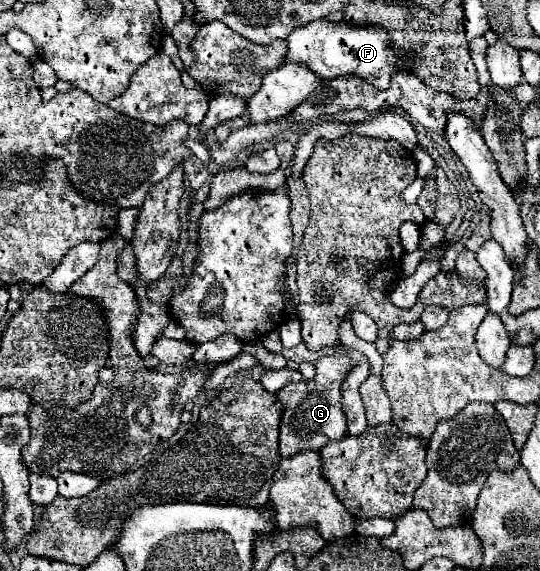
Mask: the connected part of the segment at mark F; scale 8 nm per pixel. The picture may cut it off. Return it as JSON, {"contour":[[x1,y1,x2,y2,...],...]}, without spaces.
{"contour":[[313,20,301,28,295,28,287,36,285,62,305,64,319,80,335,78,341,74,357,74,371,82,375,88,389,88,389,78,397,72,399,58,407,58,405,52,395,52,389,46,389,38,379,26,349,26,345,22,331,24,327,20]]}

